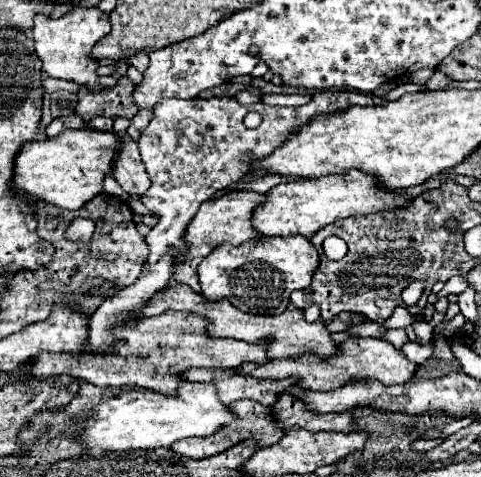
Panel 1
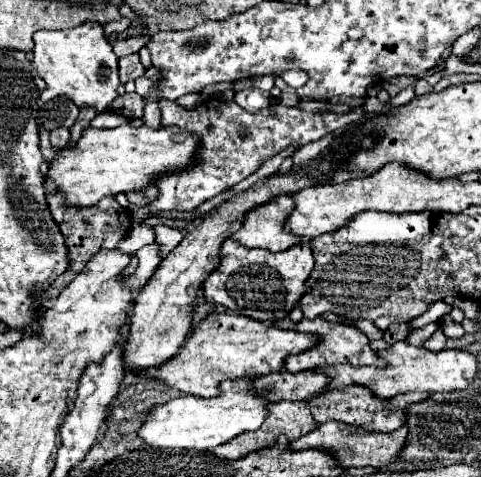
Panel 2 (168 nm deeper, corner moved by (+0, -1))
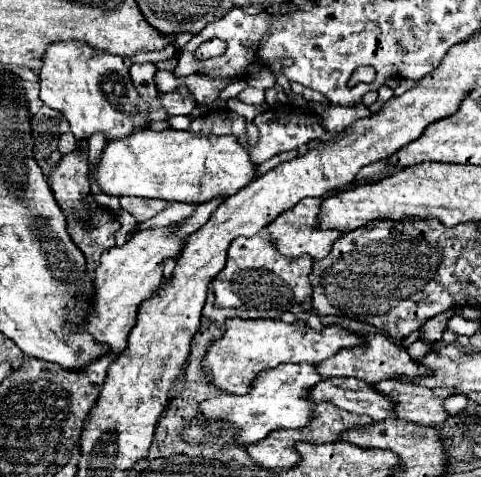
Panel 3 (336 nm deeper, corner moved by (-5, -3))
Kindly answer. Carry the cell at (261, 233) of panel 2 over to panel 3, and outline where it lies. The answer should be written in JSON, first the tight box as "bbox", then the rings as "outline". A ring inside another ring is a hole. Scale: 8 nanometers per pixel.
{"bbox":[265,198,341,258],"outline":[[[307,198],[301,200],[299,204],[295,204],[295,208],[285,210],[283,214],[279,214],[265,230],[271,236],[275,248],[289,258],[299,258],[301,254],[309,254],[311,258],[323,258],[327,256],[327,250],[331,250],[333,240],[337,240],[341,236],[341,232],[335,230],[317,230],[317,214],[319,214],[319,204],[321,198]]]}

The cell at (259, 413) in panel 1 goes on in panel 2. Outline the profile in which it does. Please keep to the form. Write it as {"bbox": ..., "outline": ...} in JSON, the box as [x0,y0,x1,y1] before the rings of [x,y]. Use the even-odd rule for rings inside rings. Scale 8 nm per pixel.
{"bbox":[212,402,318,460],"outline":[[[276,402],[272,406],[268,406],[268,418],[264,420],[264,424],[260,426],[260,430],[256,432],[246,432],[246,434],[240,434],[238,438],[232,438],[230,442],[214,448],[212,452],[218,456],[218,458],[226,458],[226,460],[238,460],[238,458],[244,458],[248,456],[250,452],[256,452],[256,450],[262,450],[266,446],[274,446],[274,442],[278,440],[280,434],[284,434],[290,442],[298,440],[300,436],[304,436],[306,432],[314,430],[318,424],[316,420],[312,418],[312,412],[308,408],[306,402]]]}

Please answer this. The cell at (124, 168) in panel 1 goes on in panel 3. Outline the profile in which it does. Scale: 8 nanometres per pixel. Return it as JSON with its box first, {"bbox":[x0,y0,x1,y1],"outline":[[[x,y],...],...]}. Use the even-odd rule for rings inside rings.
{"bbox":[121,198,167,220],"outline":[[[121,198],[121,208],[137,216],[137,220],[147,220],[161,212],[167,206],[165,200],[149,200],[149,198]]]}

